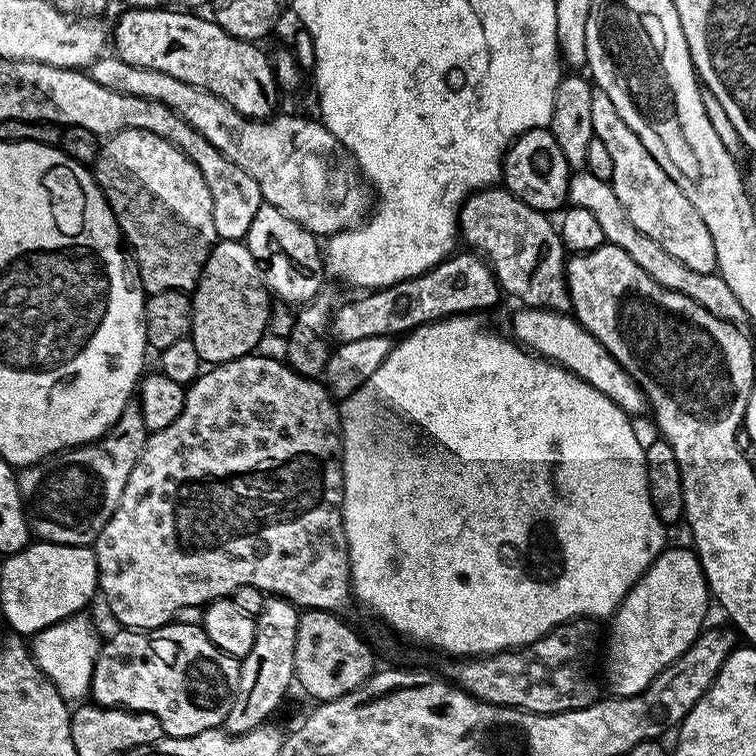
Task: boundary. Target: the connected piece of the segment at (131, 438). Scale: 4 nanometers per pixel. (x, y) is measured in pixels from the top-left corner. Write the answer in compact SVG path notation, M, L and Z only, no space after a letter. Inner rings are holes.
M130 402L118 422L100 439L79 448L65 448L38 464L21 467L16 481L24 507L32 515L33 533L50 544L95 545L98 534L110 522L114 510L118 510L130 470L134 470L134 462L138 462L147 441L140 405Z

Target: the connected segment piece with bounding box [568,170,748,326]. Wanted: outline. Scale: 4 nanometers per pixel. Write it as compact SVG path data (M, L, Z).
M587 170L577 171L568 183L568 204L574 208L590 210L590 214L598 218L598 226L602 226L605 241L626 250L626 254L630 254L630 258L634 258L634 262L638 262L638 266L642 266L642 270L646 270L646 274L650 274L650 278L654 278L654 282L658 282L660 286L666 286L668 290L674 290L678 294L686 294L686 298L694 298L694 302L698 302L716 317L737 326L747 323L747 316L738 298L734 297L734 290L726 286L722 277L716 272L698 274L698 270L690 270L686 262L678 262L674 254L662 250L662 246L658 246L654 238L646 238L646 234L642 234L642 230L638 230L638 226L630 222L626 210L622 210L622 202L618 202L618 194L614 194L609 181L594 178L594 174Z

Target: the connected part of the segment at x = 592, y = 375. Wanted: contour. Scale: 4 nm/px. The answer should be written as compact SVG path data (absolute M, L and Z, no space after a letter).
M521 307L512 318L511 337L529 351L548 359L553 364L570 370L576 377L589 382L602 394L631 416L647 413L647 400L644 391L624 370L608 350L583 324L569 313L550 311L546 308Z

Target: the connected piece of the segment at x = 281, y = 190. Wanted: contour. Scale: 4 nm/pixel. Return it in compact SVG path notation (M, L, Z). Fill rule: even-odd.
M115 54L99 56L90 66L90 74L94 82L98 82L98 86L106 86L106 90L118 90L122 94L150 98L173 108L191 128L206 137L210 146L226 154L226 158L230 158L234 166L242 166L242 170L246 170L246 174L250 174L250 178L258 182L258 190L262 190L264 203L278 206L282 214L294 218L294 222L310 230L313 236L327 238L335 232L347 232L357 227L369 215L370 188L356 165L356 160L319 119L307 120L304 116L276 114L267 120L252 120L249 116L238 114L234 106L222 102L218 94L210 94L210 90L202 90L190 82L182 82L162 70L139 68Z

